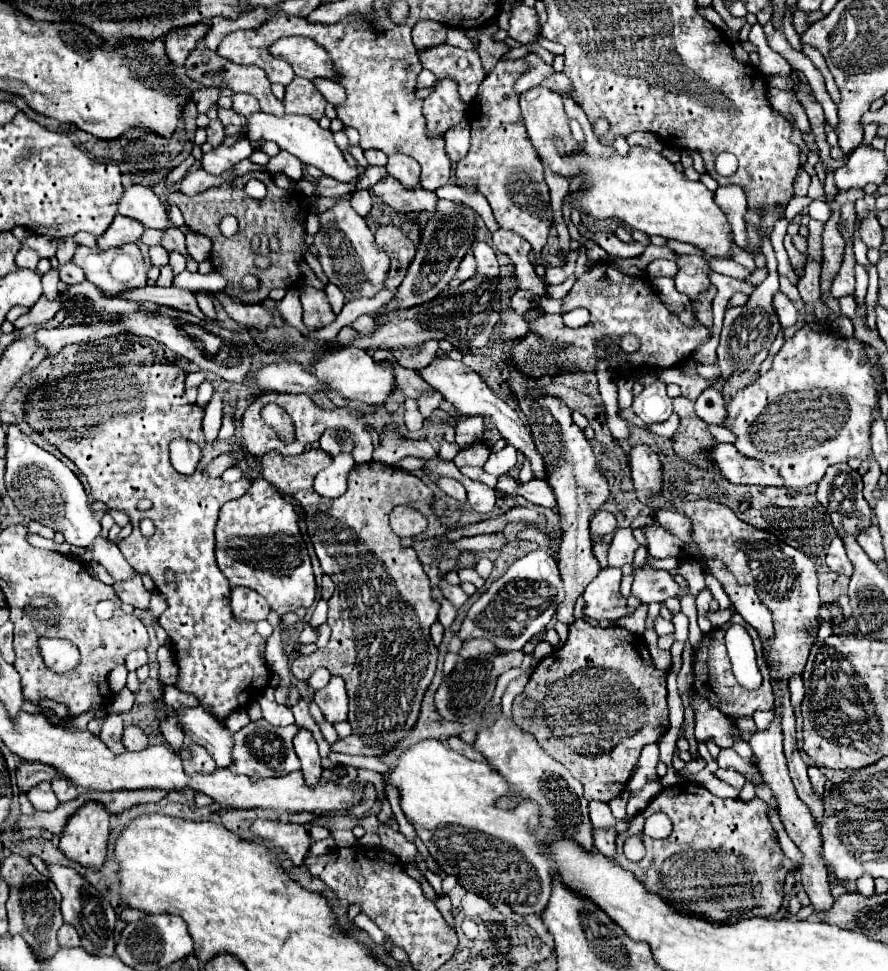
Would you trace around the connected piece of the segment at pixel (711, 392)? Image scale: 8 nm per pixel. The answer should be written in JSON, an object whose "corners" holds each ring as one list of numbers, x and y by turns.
{"corners":[[708,388,704,390,696,402,694,402,694,410,696,410,696,416,708,424,718,424,722,426,722,418,724,418,724,402,722,402,722,394,714,388]]}

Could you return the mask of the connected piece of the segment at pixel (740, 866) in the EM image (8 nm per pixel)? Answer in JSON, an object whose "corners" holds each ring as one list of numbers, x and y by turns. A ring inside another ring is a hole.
{"corners":[[682,780,672,788,664,788,644,812,640,812,634,820,632,826,644,826,646,818,664,812,672,820,672,834,662,840,654,840,646,836,642,830,634,832,628,830,616,838,618,846,618,864,632,872,636,880,644,884,644,888,650,894,660,896,666,904,670,904,674,910,680,914,688,916,698,916,706,922,712,924,734,924,744,918,768,918,778,912,782,906,782,888,784,888,784,878,786,872,792,868,792,862,784,856,782,848,778,846,778,840,772,838,774,828,768,820,768,808,770,804,762,802,760,798,754,798,750,802,744,802,740,798,718,798,712,792,708,792,704,786,696,782],[628,836,640,836,646,848,646,856,640,862,632,862,624,856,624,842]]}

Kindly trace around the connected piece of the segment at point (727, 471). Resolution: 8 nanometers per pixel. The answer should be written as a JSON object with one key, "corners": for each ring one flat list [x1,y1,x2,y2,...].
{"corners":[[714,444,714,452,710,452,710,456,712,454,714,454,714,464,718,464,718,472,734,484,760,484,760,486,782,486,784,484,774,468,770,468,764,462,740,456,734,444]]}

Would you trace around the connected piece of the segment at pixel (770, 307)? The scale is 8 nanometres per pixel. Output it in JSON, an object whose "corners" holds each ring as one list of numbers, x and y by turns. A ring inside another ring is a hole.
{"corners":[[772,258,766,280,762,284,754,286,754,292,748,296,748,302,744,306,734,306,734,308,726,310,722,338,720,338,720,346,718,346,718,364,722,368,722,378,726,378,730,382,722,392,726,396,726,400,734,392,748,386,754,380,754,374,758,372,760,364,768,356,768,348,772,346,774,338,778,336,778,332,782,328,778,314,774,312,774,304,772,304,772,298,776,292,778,292,778,272,776,272,776,264]]}

